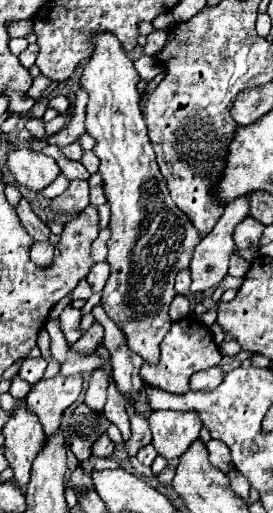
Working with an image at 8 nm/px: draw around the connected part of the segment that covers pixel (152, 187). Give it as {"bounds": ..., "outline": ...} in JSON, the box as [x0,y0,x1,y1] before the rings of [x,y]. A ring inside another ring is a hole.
{"bounds":[82,32,202,360],"outline":[[[108,32],[98,34],[94,54],[82,74],[82,88],[90,96],[86,106],[86,132],[98,140],[94,154],[100,158],[104,192],[112,208],[112,236],[108,240],[112,274],[102,290],[102,306],[122,328],[128,346],[136,354],[144,360],[158,360],[158,344],[172,324],[168,306],[176,296],[174,278],[190,264],[194,246],[202,238],[170,198],[166,180],[158,170],[138,106],[138,80],[140,76],[118,38]]]}

